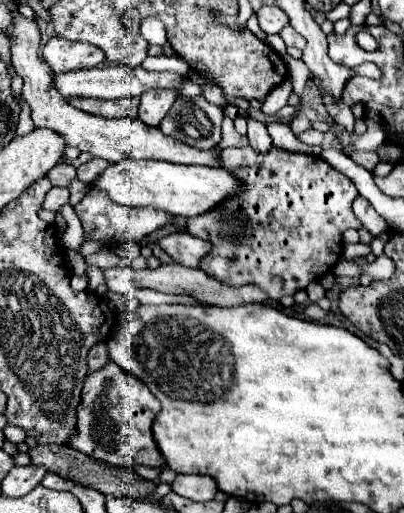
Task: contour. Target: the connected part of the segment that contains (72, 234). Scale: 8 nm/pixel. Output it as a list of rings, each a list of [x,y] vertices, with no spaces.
[[[70,204],[62,206],[60,212],[64,214],[64,218],[66,218],[66,222],[68,222],[68,228],[66,228],[64,236],[62,236],[62,244],[64,244],[68,250],[80,250],[80,246],[82,246],[82,242],[84,242],[84,232],[82,232],[82,222],[80,222],[80,218],[76,216],[76,212],[74,212],[74,208],[72,208]]]

